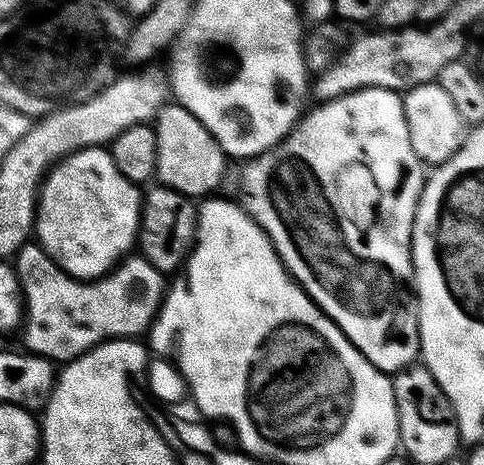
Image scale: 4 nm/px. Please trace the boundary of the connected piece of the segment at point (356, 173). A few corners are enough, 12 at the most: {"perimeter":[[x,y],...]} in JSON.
{"perimeter":[[403,97],[311,107],[246,213],[381,372],[419,359]]}

